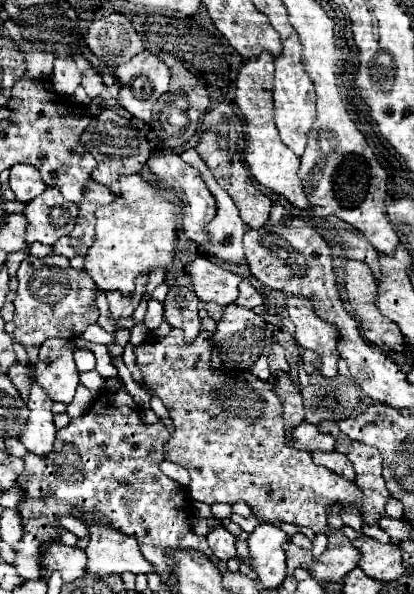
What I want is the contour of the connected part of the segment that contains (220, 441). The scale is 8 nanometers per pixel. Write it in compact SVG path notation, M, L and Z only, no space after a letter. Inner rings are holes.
M172 329L166 337L157 340L156 343L142 343L140 347L136 347L136 363L142 371L142 377L146 381L146 389L150 389L150 393L156 393L164 407L168 409L168 415L172 419L172 425L174 425L174 431L170 433L168 441L166 441L166 449L164 449L164 459L176 463L176 465L182 465L184 469L188 469L190 473L190 495L194 501L200 501L200 503L236 503L236 501L244 501L252 513L256 517L262 517L262 519L268 519L268 521L282 521L282 523L296 523L296 526L304 526L311 528L315 533L322 532L327 533L329 531L329 526L327 524L327 509L335 503L340 503L344 505L344 525L350 525L354 531L362 531L362 519L358 515L358 501L362 497L362 491L358 491L358 487L352 483L352 481L346 481L344 477L338 477L336 473L330 473L326 467L318 467L314 465L312 461L312 455L306 453L306 451L298 451L294 447L288 445L288 439L284 437L284 431L282 431L282 403L280 399L274 395L272 391L272 385L268 381L260 381L256 379L252 373L238 373L238 375L228 375L228 373L222 373L222 371L212 371L208 365L210 365L210 357L212 357L212 333L206 333L202 331L196 341L192 343L186 343L184 337L182 337L182 331L180 329Z

